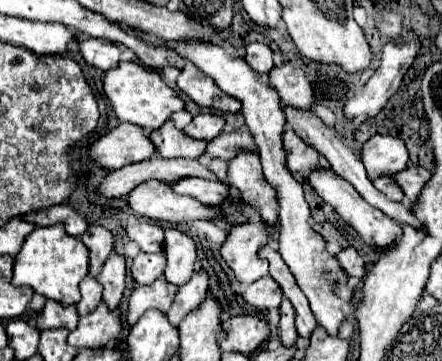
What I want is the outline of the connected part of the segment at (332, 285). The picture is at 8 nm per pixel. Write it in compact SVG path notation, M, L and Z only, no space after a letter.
M132 29L136 35L146 39L154 47L168 47L176 51L178 55L184 55L188 61L192 61L202 73L214 79L214 83L228 93L230 97L240 99L242 103L242 115L246 119L246 125L250 133L256 139L256 145L260 149L260 159L264 167L264 177L268 183L276 189L278 203L280 203L280 235L278 235L278 251L284 259L284 263L290 267L298 287L304 291L304 295L310 301L310 309L316 317L316 323L326 329L328 335L336 335L340 323L344 321L342 305L352 301L352 289L348 287L348 277L340 269L338 261L326 253L324 249L324 239L318 235L308 219L310 219L310 209L302 193L302 185L292 177L292 173L284 165L284 147L282 147L282 129L286 125L284 113L280 109L280 99L278 93L272 91L266 83L258 79L258 73L254 73L248 63L240 57L232 57L224 47L202 41L202 39L178 39L178 41L164 41L164 39L152 39L148 33L140 29Z

